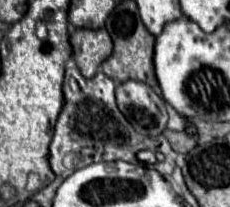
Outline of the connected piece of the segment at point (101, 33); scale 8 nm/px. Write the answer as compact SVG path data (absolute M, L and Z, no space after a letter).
M105 28L101 30L75 30L71 34L73 60L85 78L93 78L99 66L113 54L113 42Z

